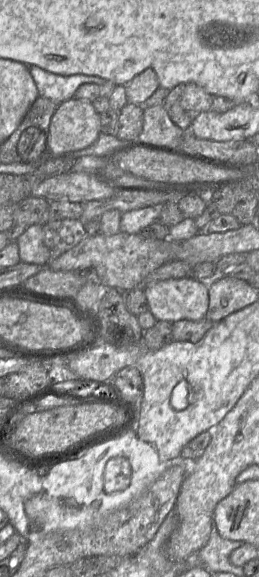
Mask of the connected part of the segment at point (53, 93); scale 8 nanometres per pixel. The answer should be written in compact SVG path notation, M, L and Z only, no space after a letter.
M27 65L37 86L39 97L52 100L60 104L74 97L76 90L83 84L94 83L102 87L103 95L108 96L110 89L114 87L112 82L98 76L75 74L63 76L46 71L35 65Z

